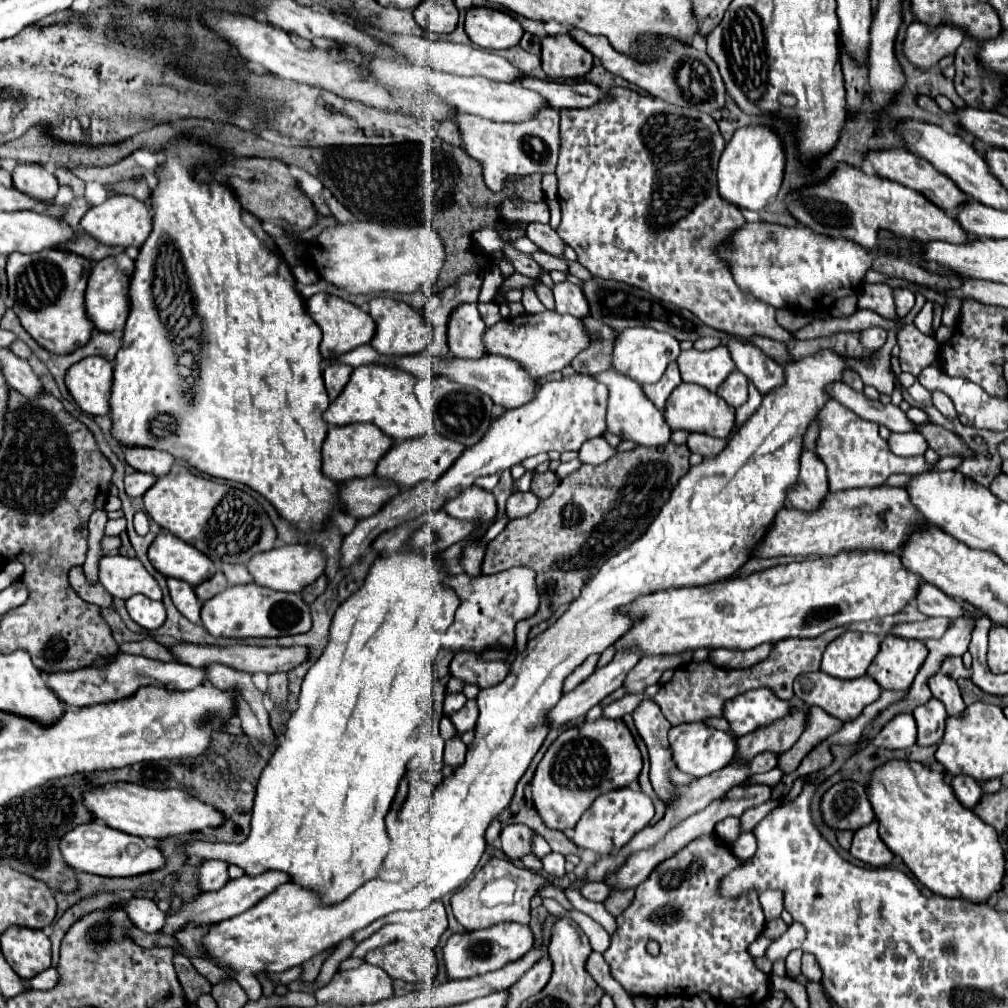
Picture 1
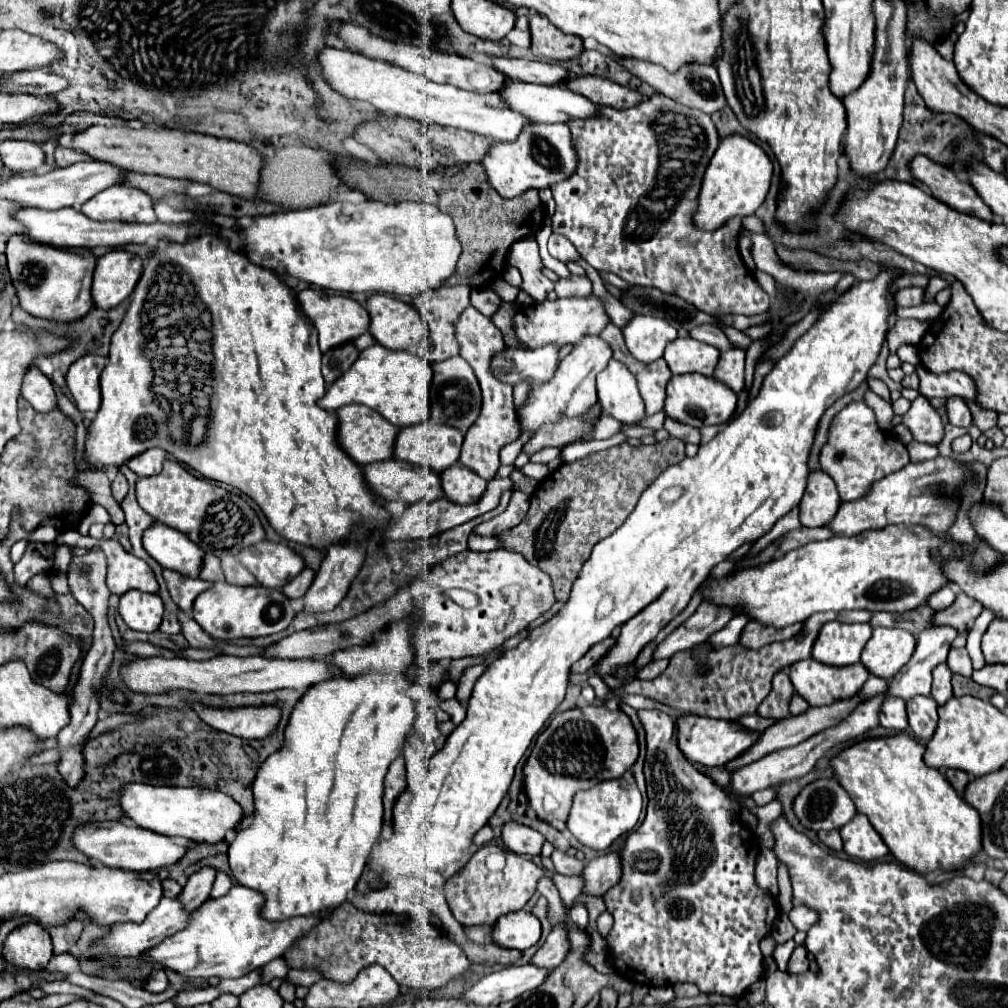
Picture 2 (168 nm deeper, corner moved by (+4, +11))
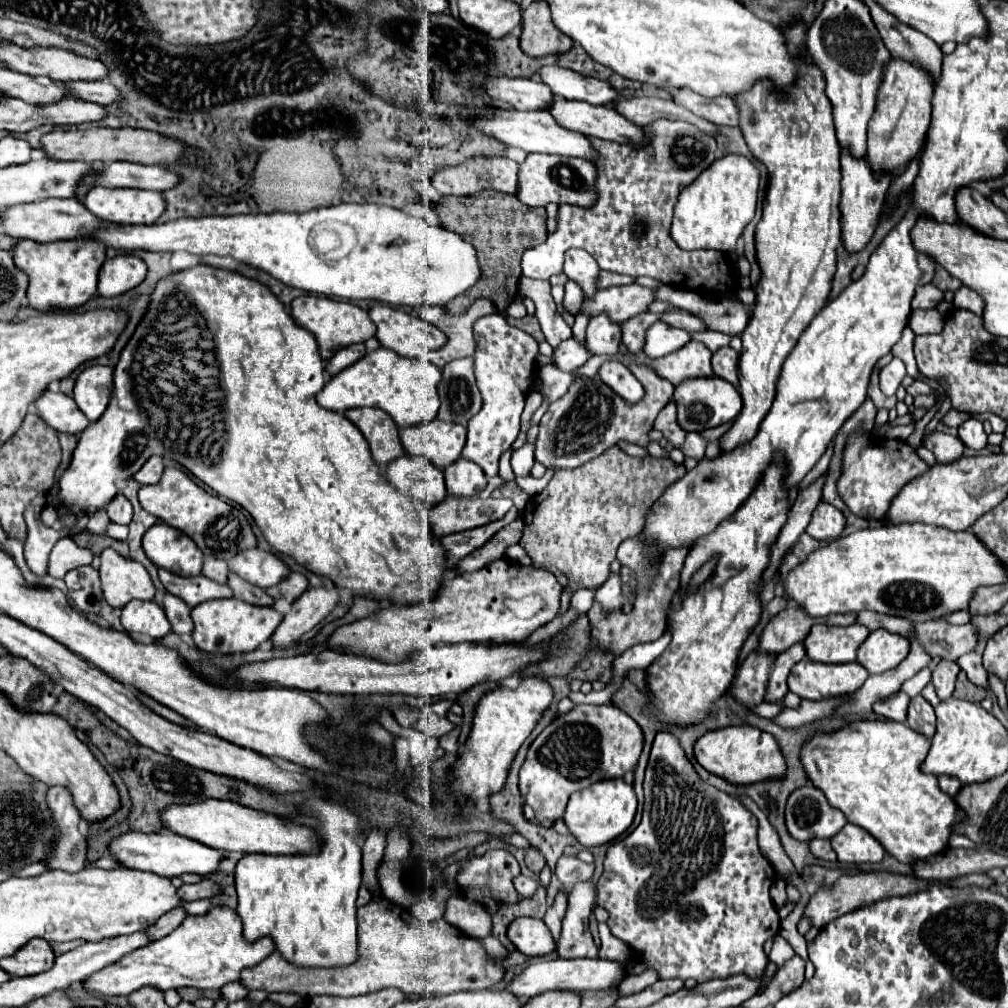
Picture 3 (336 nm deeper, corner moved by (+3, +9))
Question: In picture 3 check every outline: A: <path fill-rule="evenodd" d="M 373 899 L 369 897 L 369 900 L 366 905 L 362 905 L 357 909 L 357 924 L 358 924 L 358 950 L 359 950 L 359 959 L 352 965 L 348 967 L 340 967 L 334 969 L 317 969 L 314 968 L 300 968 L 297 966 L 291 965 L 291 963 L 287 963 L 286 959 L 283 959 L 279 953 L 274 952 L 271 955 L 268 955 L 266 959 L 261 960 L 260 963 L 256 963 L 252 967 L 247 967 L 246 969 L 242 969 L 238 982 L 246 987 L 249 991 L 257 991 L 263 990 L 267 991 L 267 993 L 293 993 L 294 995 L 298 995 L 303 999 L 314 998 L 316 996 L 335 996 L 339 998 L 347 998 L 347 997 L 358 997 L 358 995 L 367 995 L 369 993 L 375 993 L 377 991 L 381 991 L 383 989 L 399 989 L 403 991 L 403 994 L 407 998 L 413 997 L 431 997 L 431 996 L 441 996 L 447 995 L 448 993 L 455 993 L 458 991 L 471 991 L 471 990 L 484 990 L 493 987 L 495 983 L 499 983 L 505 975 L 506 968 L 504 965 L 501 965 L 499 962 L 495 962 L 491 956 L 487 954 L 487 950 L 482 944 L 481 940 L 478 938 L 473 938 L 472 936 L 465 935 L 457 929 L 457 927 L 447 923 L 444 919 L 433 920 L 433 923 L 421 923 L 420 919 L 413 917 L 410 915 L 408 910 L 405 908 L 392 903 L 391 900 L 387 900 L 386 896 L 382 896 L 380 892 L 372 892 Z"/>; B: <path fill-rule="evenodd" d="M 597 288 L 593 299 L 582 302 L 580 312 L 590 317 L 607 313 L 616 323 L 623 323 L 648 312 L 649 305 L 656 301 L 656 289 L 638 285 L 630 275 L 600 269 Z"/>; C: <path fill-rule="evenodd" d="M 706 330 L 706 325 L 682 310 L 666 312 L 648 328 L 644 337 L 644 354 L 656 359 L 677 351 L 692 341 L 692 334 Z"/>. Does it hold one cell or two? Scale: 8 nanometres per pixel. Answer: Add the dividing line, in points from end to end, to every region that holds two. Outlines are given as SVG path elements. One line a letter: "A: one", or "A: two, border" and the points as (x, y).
A: one
B: two, border (635, 282), (620, 286), (612, 285), (598, 290)
C: two, border (659, 320), (687, 330), (691, 334)

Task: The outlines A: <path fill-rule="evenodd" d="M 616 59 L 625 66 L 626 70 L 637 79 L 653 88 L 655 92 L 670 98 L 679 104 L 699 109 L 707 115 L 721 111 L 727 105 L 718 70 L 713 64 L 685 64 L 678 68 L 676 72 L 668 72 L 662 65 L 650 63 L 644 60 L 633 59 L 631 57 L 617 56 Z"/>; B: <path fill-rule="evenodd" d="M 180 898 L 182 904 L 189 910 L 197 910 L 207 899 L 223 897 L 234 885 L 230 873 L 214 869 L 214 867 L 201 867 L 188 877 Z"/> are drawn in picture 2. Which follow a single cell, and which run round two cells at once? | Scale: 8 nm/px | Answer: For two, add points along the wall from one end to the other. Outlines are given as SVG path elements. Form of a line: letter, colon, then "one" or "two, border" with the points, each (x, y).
A: one
B: two, border (218, 871), (215, 874), (209, 891), (209, 897)

